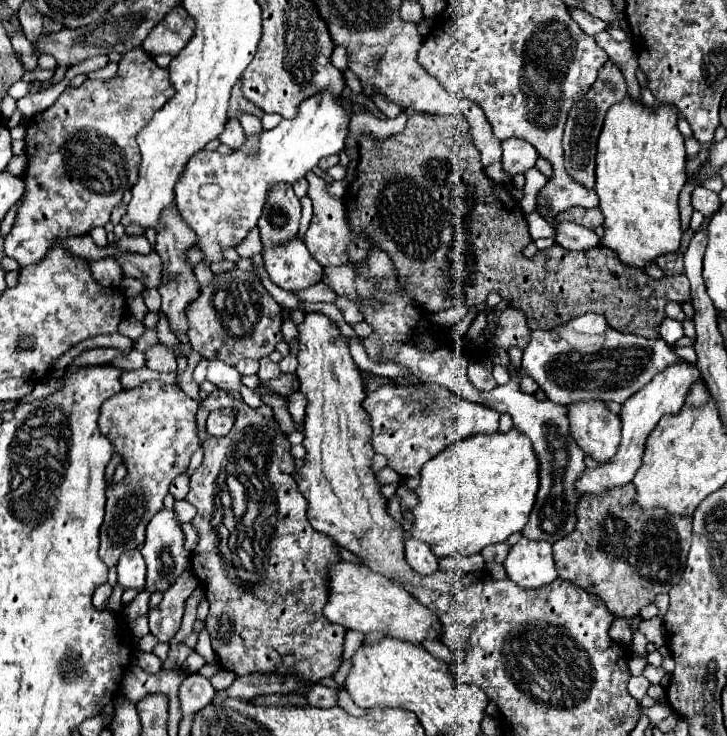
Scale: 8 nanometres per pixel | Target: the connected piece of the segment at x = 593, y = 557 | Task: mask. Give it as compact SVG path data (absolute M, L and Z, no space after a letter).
M633 484L623 486L613 494L605 494L605 498L593 498L593 502L577 504L575 530L553 542L559 576L599 596L619 618L639 616L641 608L655 602L657 594L669 592L681 580L693 536L691 528L691 518L673 518L669 514L661 514L661 510L653 510L653 514L649 514L649 510L637 510L637 506L633 506Z

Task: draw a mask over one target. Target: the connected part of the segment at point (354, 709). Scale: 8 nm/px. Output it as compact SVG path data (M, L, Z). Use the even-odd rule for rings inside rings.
M345 688L339 690L339 706L341 706L345 712L349 712L351 716L363 716L363 714L365 714L365 710L359 708L359 706L351 700L351 696L347 694Z

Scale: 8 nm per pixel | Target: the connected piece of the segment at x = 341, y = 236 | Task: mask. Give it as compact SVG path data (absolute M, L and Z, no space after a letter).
M313 172L305 174L307 182L309 182L309 198L313 200L313 220L311 226L305 234L305 244L309 248L309 252L313 254L313 258L321 264L321 266L341 266L341 264L349 264L347 258L347 246L351 242L351 228L345 216L345 206L343 200L337 200L333 196L327 194L325 190L325 180L321 180L319 176L315 176Z

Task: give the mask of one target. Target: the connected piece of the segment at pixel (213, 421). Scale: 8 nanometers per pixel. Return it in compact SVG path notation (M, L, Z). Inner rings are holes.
M225 408L225 410L213 410L207 418L207 430L213 434L227 434L233 426L233 410Z

